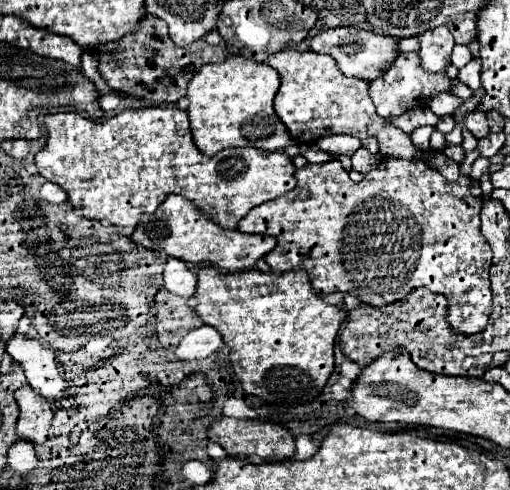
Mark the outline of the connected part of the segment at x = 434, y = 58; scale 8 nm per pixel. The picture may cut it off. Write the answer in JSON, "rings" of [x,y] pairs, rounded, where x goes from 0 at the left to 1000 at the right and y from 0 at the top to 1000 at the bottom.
{"rings":[[[873,53],[849,57],[841,65],[829,65],[825,73],[818,73],[825,86],[825,102],[822,102],[822,118],[833,143],[876,143],[876,135],[884,131],[884,106],[892,94],[892,82],[884,73],[884,65]]]}

